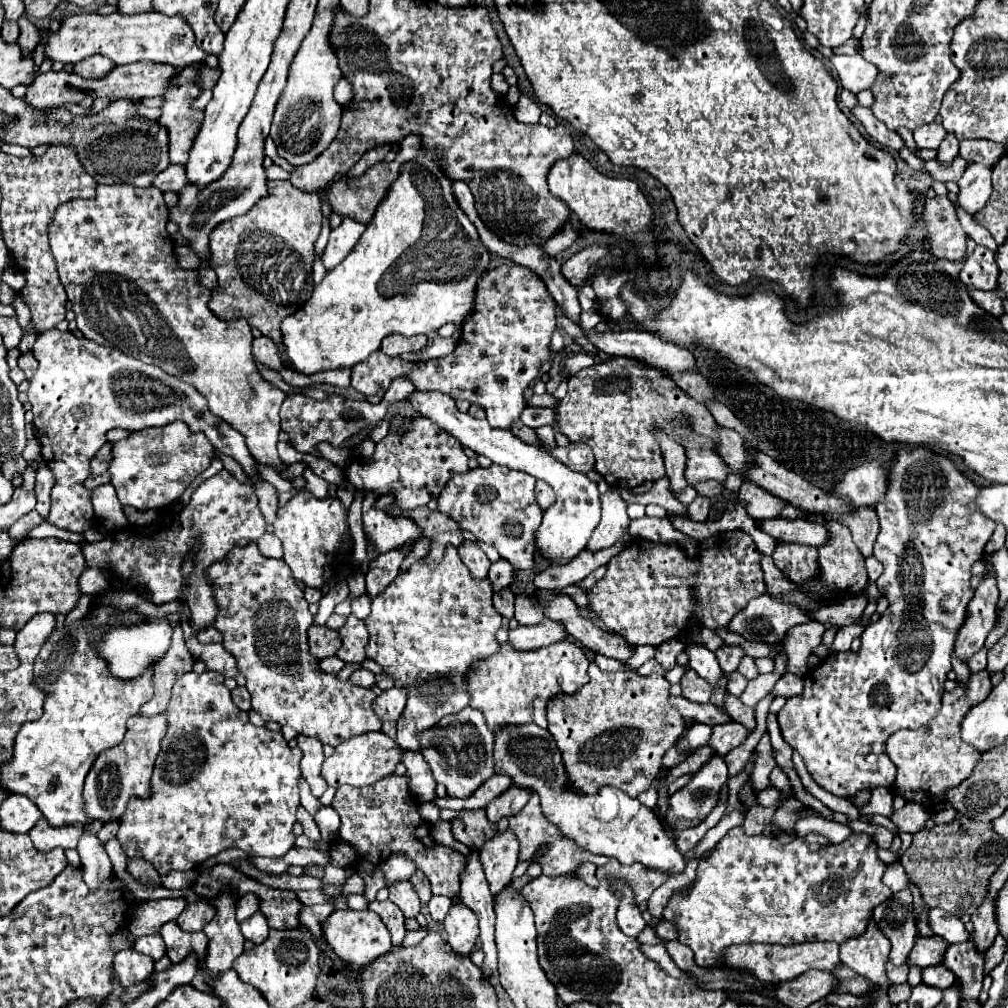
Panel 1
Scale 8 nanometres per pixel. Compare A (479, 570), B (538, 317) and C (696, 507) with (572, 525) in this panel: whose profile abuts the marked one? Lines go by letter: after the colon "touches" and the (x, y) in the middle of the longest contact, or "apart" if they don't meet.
A: apart
B: touches (437, 391)
C: apart

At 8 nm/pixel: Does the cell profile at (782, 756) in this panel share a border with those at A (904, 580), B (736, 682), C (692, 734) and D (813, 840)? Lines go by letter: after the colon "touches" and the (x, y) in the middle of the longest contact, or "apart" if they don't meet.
A: touches (781, 733)
B: apart
C: apart
D: apart

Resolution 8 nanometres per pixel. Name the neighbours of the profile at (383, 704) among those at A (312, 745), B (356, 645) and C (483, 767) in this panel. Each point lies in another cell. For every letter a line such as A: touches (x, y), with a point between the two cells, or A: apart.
A: apart
B: apart
C: apart

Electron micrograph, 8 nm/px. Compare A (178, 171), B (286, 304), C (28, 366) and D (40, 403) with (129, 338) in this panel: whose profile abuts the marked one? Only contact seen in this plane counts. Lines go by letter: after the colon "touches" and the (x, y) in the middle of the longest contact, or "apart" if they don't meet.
A: touches (158, 188)
B: touches (223, 318)
C: apart
D: touches (185, 383)

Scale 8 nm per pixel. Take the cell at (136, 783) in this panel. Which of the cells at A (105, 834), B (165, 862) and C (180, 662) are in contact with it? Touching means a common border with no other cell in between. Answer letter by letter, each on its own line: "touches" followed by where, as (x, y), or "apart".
A: touches (111, 820)
B: touches (152, 772)
C: touches (151, 716)

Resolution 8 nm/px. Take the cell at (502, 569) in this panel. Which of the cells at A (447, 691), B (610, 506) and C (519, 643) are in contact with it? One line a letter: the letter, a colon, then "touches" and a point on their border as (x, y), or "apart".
A: touches (490, 585)
B: apart
C: apart

